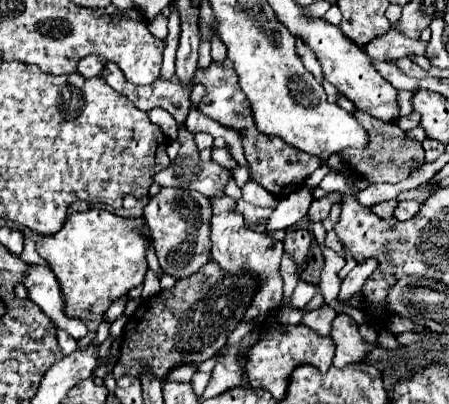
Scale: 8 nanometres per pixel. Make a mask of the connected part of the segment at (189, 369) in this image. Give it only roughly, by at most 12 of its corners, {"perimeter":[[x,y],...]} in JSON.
{"perimeter":[[179,366],[167,380],[189,382],[197,366]]}

